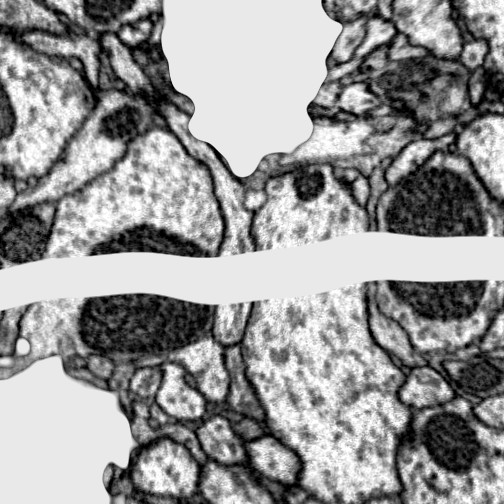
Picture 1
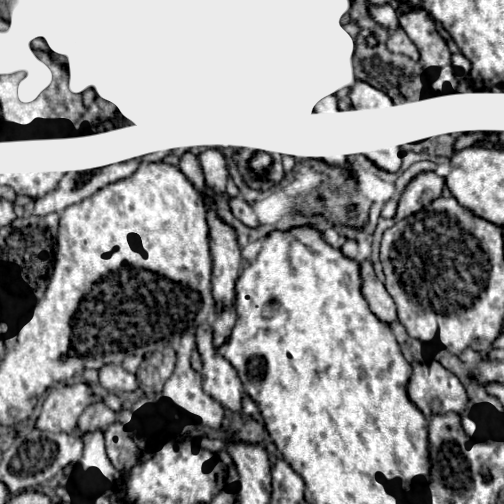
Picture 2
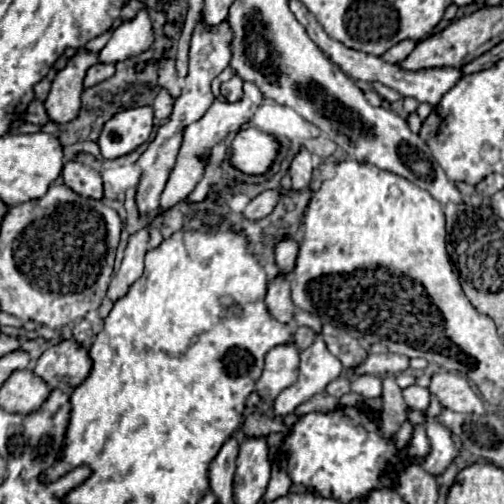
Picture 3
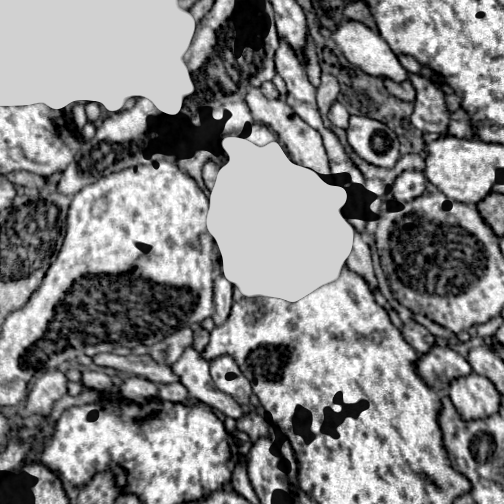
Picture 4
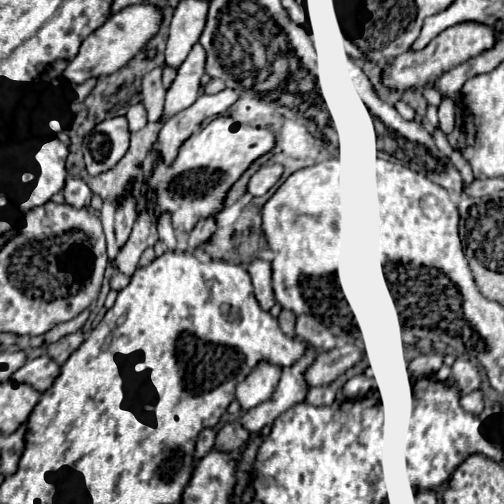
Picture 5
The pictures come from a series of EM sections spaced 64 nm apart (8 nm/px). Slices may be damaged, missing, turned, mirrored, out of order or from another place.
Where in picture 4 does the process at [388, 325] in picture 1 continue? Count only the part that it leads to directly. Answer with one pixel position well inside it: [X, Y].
[306, 147]

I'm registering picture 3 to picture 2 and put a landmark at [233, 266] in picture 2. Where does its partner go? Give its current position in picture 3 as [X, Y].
[274, 252]

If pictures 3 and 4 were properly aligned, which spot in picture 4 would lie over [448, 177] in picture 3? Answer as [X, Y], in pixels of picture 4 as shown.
[60, 173]

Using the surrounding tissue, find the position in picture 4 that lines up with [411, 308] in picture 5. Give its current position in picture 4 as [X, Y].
[111, 324]

